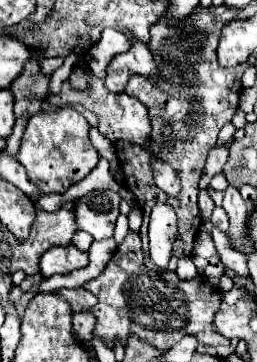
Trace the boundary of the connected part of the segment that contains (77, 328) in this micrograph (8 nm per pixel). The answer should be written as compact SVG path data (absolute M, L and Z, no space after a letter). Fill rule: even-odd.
M90 310L74 312L72 314L72 332L74 332L76 340L80 340L80 342L92 340L92 328L94 328L94 324L96 324L96 316L92 316Z

